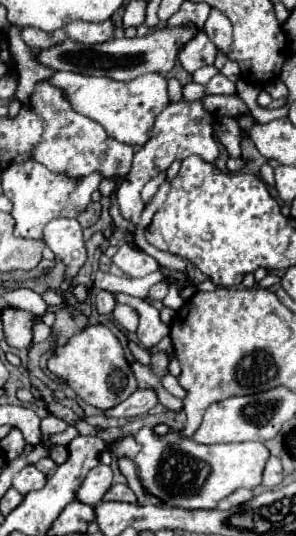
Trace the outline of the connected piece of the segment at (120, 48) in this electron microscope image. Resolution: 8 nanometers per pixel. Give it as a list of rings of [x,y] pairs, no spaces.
[[[162,27],[162,29],[154,29],[146,37],[112,39],[112,41],[100,43],[96,47],[84,47],[82,43],[72,43],[68,39],[48,51],[38,51],[36,59],[42,65],[52,67],[56,71],[74,71],[74,73],[82,73],[82,75],[110,77],[114,81],[132,81],[138,75],[146,75],[146,73],[160,73],[160,75],[168,73],[176,63],[176,55],[178,55],[180,47],[188,39],[192,39],[192,35],[196,35],[196,27],[174,27],[174,29]]]

